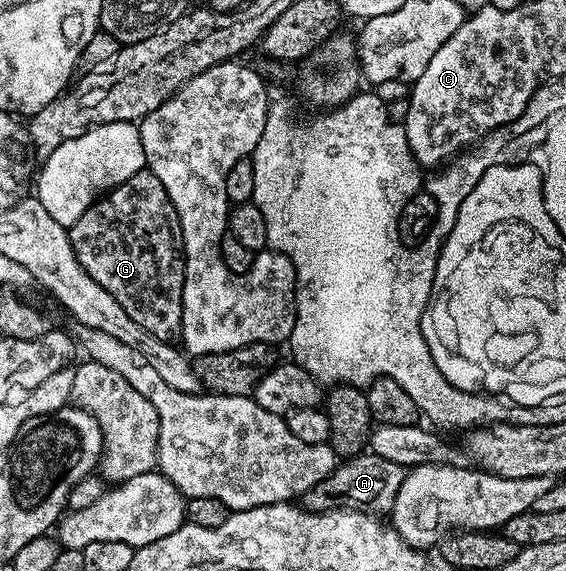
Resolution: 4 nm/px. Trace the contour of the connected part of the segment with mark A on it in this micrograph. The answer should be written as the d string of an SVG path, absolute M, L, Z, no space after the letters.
M361 452L353 458L341 461L314 488L302 496L302 505L306 510L322 514L325 510L363 510L384 516L394 508L398 488L402 488L405 467L394 464L394 460L382 460L382 456L371 452Z

